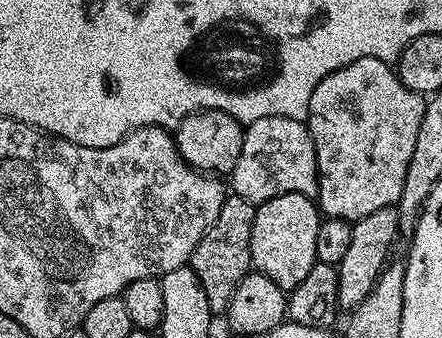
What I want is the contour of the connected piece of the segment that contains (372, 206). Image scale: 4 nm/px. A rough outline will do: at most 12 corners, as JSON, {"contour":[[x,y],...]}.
{"contour":[[390,62],[311,91],[315,200],[396,206],[425,103]]}

